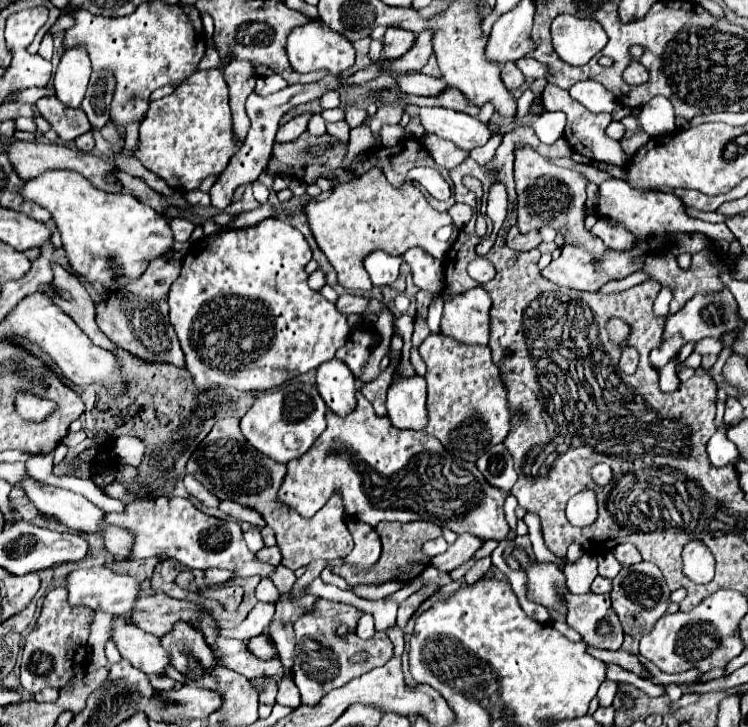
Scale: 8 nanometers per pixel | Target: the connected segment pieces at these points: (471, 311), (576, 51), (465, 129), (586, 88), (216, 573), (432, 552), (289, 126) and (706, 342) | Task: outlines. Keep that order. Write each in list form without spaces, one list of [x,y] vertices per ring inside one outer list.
[[[475,287],[459,295],[443,291],[443,307],[443,311],[455,311],[455,327],[461,327],[461,341],[467,345],[489,343],[491,297],[483,287]]]
[[[559,15],[551,25],[553,47],[557,55],[569,65],[585,65],[599,53],[607,35],[605,29],[595,19],[579,19],[573,15]]]
[[[409,105],[405,113],[409,113],[411,117],[419,115],[427,131],[435,133],[437,137],[453,141],[459,149],[465,149],[465,151],[473,151],[475,147],[485,145],[491,137],[489,127],[483,125],[479,119],[465,113],[451,111],[451,109]]]
[[[580,81],[569,89],[569,93],[575,101],[585,105],[593,113],[611,113],[617,105],[615,97],[597,81]]]
[[[209,569],[205,571],[205,579],[207,579],[207,585],[221,585],[221,583],[227,583],[229,579],[235,579],[237,575],[233,575],[231,571],[221,571],[221,569]]]
[[[439,537],[439,539],[433,539],[433,541],[427,541],[425,545],[423,545],[423,553],[427,553],[429,557],[435,557],[437,553],[443,553],[443,551],[447,551],[447,541],[443,539],[443,537]]]
[[[301,115],[301,117],[295,117],[289,123],[281,125],[279,131],[277,131],[275,141],[295,141],[305,131],[307,121],[309,121],[309,115]]]
[[[701,339],[695,347],[695,351],[699,351],[701,355],[719,355],[723,351],[723,343],[719,339]]]

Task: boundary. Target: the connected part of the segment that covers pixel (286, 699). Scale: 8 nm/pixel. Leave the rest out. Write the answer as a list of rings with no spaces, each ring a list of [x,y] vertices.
[[[283,677],[279,681],[279,693],[277,693],[277,703],[285,705],[289,709],[297,709],[301,705],[299,701],[299,689],[293,685],[293,681],[289,677]]]

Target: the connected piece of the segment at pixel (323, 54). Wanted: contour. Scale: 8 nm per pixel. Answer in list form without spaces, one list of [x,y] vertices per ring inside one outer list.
[[[311,19],[301,27],[295,27],[287,37],[287,57],[291,67],[297,73],[311,73],[311,71],[327,71],[331,75],[343,75],[355,63],[355,49],[351,41],[339,35],[333,29],[323,29],[319,19]]]

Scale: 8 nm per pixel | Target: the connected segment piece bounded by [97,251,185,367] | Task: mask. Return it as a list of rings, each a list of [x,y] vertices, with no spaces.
[[[177,251],[169,253],[169,257],[159,257],[157,261],[151,261],[149,269],[137,281],[133,281],[133,285],[127,285],[125,289],[119,289],[117,293],[109,295],[105,311],[103,305],[97,305],[97,321],[101,325],[101,331],[117,347],[145,363],[171,363],[175,367],[185,367],[183,351],[179,347],[173,325],[169,323],[167,305],[169,287],[179,277],[179,271],[181,255]]]

